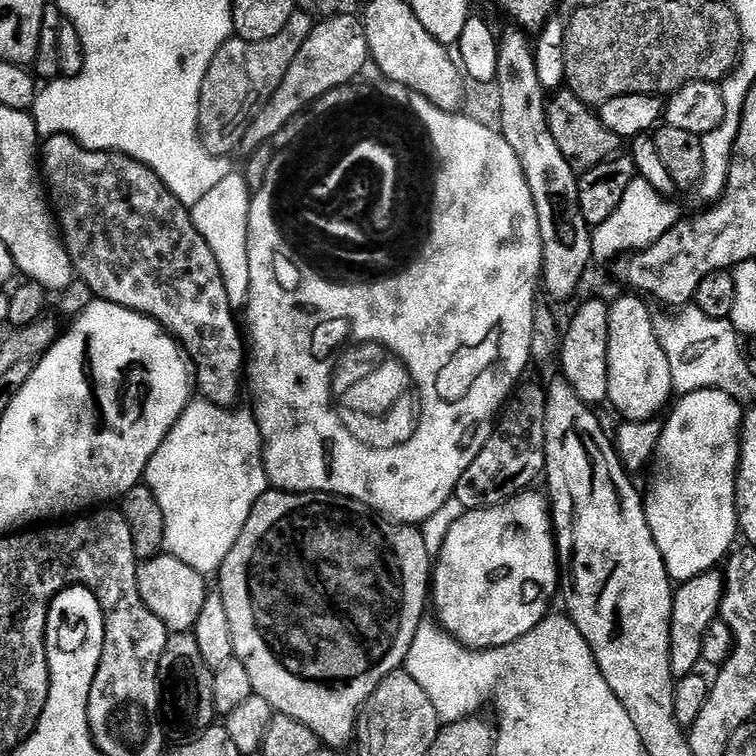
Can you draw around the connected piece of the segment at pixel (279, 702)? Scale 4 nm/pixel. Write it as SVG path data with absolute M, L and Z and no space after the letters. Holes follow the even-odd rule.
M265 492L264 497L254 506L250 518L246 518L246 526L234 544L234 550L230 550L218 573L218 595L225 600L226 615L233 635L234 656L235 659L242 660L250 670L253 693L266 698L273 713L281 712L290 718L298 718L302 726L310 726L321 745L336 750L346 747L351 740L353 743L362 709L376 693L381 682L405 667L410 648L414 646L414 638L421 624L425 623L424 611L427 608L429 611L430 608L433 571L434 554L426 546L426 538L419 527L395 523L352 496L335 496L332 492ZM320 628L328 628L328 648L320 648L320 640L324 640L324 636L320 636Z

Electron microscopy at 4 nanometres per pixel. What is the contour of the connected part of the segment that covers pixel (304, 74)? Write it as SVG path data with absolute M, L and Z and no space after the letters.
M333 14L321 19L313 27L310 38L306 38L302 50L298 50L298 58L294 58L290 70L286 72L282 86L274 90L267 104L253 116L252 124L244 135L245 149L256 148L267 140L275 141L287 129L288 123L296 115L306 111L316 99L322 98L336 87L351 83L363 73L360 71L364 67L369 67L370 53L363 19L359 15L340 15Z

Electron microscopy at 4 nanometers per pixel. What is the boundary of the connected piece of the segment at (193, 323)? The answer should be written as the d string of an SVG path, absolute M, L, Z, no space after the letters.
M50 136L43 141L42 176L46 181L46 191L50 197L58 227L64 237L64 245L68 248L72 259L75 275L79 279L81 276L88 283L89 290L93 292L91 295L108 300L111 304L120 304L124 308L141 312L143 316L151 316L153 320L159 321L183 344L190 355L191 361L194 363L194 378L198 383L199 395L212 404L235 405L239 401L236 399L240 396L240 372L242 376L246 368L246 340L242 335L241 325L239 328L235 318L232 317L232 304L228 301L230 289L223 285L222 274L219 273L218 268L218 258L214 256L214 251L210 250L205 238L195 228L189 205L183 204L168 189L166 182L162 182L162 178L158 178L158 174L154 174L154 170L150 170L142 162L131 160L128 156L121 156L115 152L95 152L89 148L83 148L72 136Z

